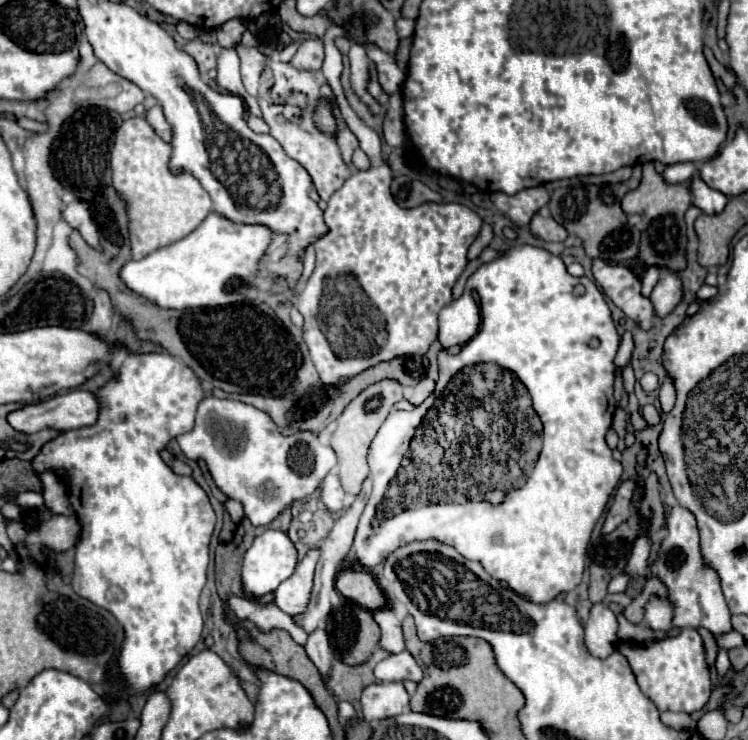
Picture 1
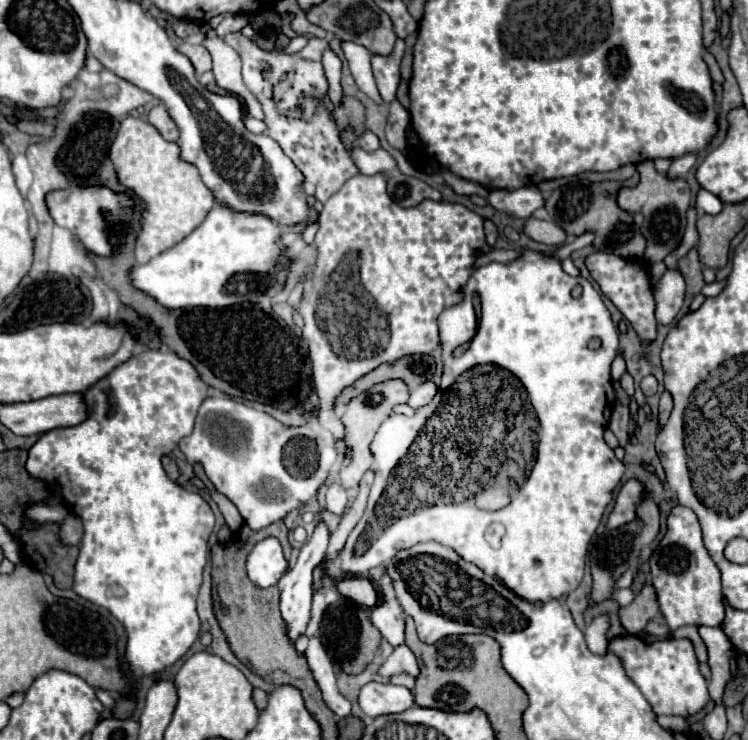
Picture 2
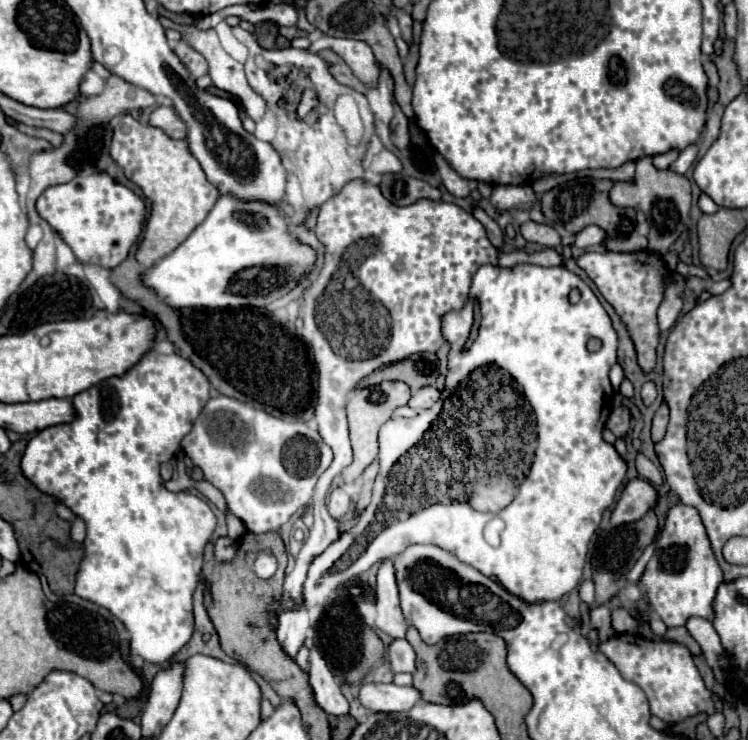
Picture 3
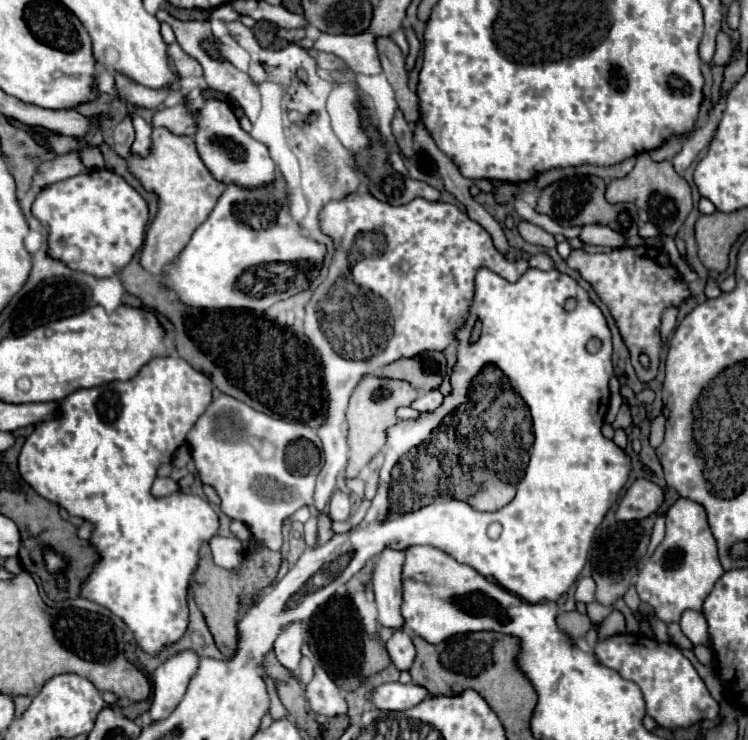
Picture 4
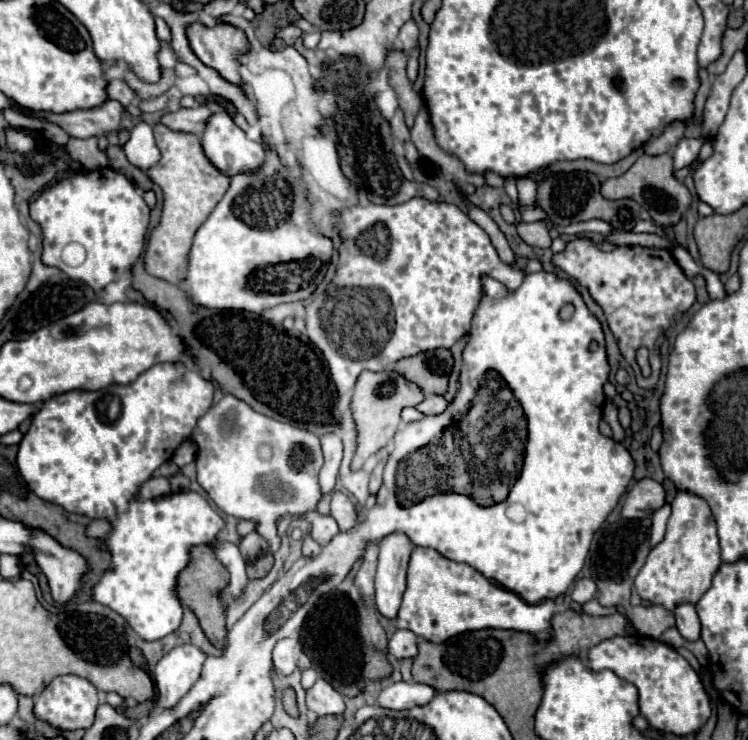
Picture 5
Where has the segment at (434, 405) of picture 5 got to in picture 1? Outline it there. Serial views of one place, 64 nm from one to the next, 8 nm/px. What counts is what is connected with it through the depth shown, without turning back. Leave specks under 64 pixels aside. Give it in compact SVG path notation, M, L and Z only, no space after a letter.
M424 378L424 380L420 380L420 382L412 388L408 400L410 400L414 406L418 406L418 404L422 404L432 392L434 392L434 380Z

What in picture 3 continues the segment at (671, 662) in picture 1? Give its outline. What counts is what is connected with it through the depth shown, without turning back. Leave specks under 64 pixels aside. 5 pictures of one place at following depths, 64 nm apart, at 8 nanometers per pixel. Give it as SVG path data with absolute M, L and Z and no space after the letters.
M626 634L626 636L610 638L608 642L602 642L600 652L604 652L616 664L616 668L626 680L638 684L644 690L654 716L676 724L700 712L706 712L706 714L714 712L710 690L706 688L692 660L690 650L684 644L668 642L668 640L646 640L642 636Z

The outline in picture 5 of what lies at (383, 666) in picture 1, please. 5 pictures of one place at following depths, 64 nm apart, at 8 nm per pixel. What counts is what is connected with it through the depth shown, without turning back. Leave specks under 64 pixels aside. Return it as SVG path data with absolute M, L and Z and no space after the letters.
M396 630L396 632L392 634L392 638L388 640L388 652L390 652L396 660L414 658L414 656L418 654L416 644L418 644L416 634L412 634L410 630Z

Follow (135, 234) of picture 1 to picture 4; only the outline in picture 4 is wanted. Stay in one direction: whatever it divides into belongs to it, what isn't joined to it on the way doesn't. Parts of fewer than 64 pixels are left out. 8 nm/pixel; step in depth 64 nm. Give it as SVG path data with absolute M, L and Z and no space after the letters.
M128 114L116 128L114 128L114 152L128 162L128 170L140 184L158 196L158 214L148 226L144 248L140 250L140 264L150 274L162 274L164 266L172 262L180 250L188 244L194 230L208 218L216 200L224 192L224 184L216 182L212 174L202 164L194 138L192 136L174 136L170 130L154 128L152 130L152 146L148 156L132 154L134 142L134 126L132 116Z

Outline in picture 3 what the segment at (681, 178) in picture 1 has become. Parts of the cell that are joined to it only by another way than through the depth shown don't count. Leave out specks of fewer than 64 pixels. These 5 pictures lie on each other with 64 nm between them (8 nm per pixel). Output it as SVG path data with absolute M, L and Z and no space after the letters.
M688 146L686 150L680 152L680 156L676 158L676 162L672 162L670 170L676 172L676 174L686 174L686 170L694 164L696 156L698 156L698 146Z

